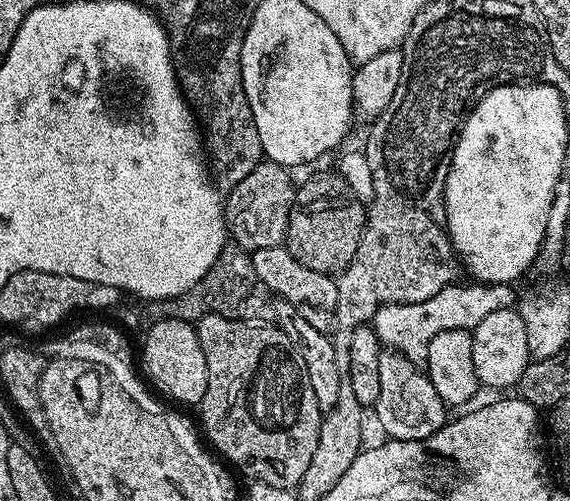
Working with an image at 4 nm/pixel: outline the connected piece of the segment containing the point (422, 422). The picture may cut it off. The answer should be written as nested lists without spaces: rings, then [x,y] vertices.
[[[384,350],[377,361],[377,401],[373,408],[373,414],[377,422],[383,426],[384,436],[392,439],[424,439],[437,429],[441,429],[449,419],[447,404],[437,397],[437,389],[433,389],[433,381],[427,376],[426,370],[421,369],[420,364],[412,359],[406,359],[400,351]]]

